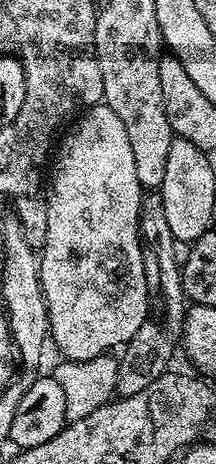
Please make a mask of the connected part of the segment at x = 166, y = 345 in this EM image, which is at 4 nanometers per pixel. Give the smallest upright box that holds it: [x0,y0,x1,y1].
[115,192,189,397]

